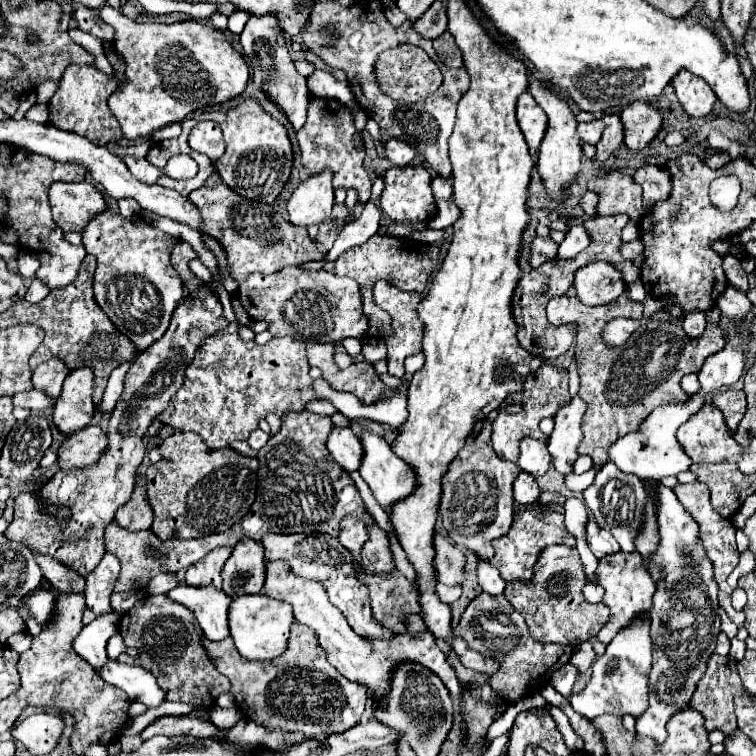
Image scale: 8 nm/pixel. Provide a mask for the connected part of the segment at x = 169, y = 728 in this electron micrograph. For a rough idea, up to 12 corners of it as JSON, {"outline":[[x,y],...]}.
{"outline":[[164,716],[140,736],[216,738],[224,730],[196,716]]}

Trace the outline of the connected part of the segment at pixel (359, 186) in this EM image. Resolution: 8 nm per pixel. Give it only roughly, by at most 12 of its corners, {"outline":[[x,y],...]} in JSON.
{"outline":[[310,96],[296,132],[304,168],[334,172],[334,188],[370,200],[364,140],[332,98]]}

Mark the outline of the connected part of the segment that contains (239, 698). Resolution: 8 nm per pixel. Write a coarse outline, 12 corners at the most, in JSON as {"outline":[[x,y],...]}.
{"outline":[[292,624],[286,652],[244,660],[202,646],[260,726],[328,738],[362,718],[366,690]]}

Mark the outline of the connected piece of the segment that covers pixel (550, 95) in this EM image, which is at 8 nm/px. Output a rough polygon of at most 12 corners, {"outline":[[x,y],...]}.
{"outline":[[530,76],[548,116],[538,170],[552,200],[576,182],[582,148],[570,104]]}

